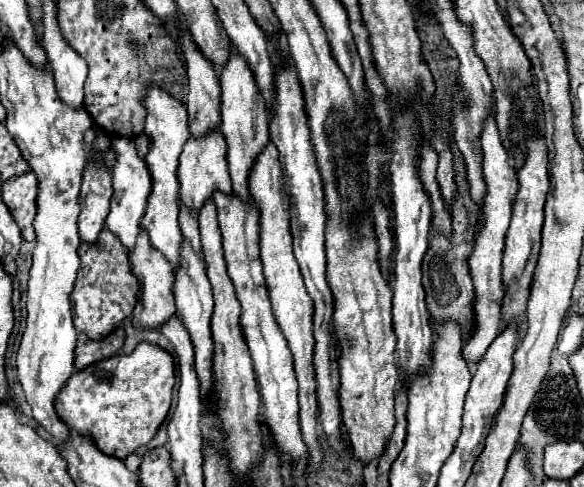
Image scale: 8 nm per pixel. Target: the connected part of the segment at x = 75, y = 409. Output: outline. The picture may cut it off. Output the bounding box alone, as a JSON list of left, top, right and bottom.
[54,343,174,459]

